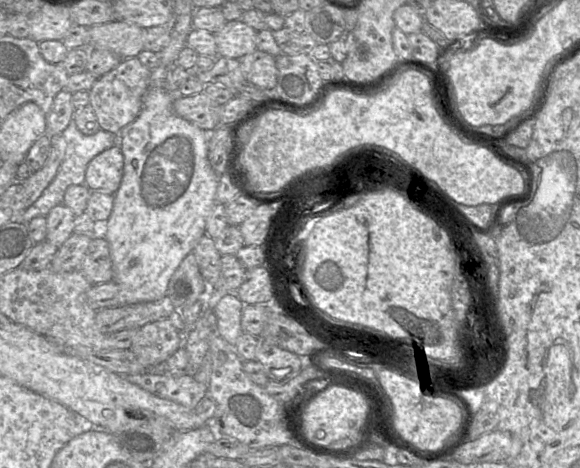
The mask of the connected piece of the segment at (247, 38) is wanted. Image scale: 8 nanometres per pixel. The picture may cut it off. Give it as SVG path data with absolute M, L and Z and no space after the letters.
M241 19L227 21L215 37L218 56L241 60L257 49L257 31Z

